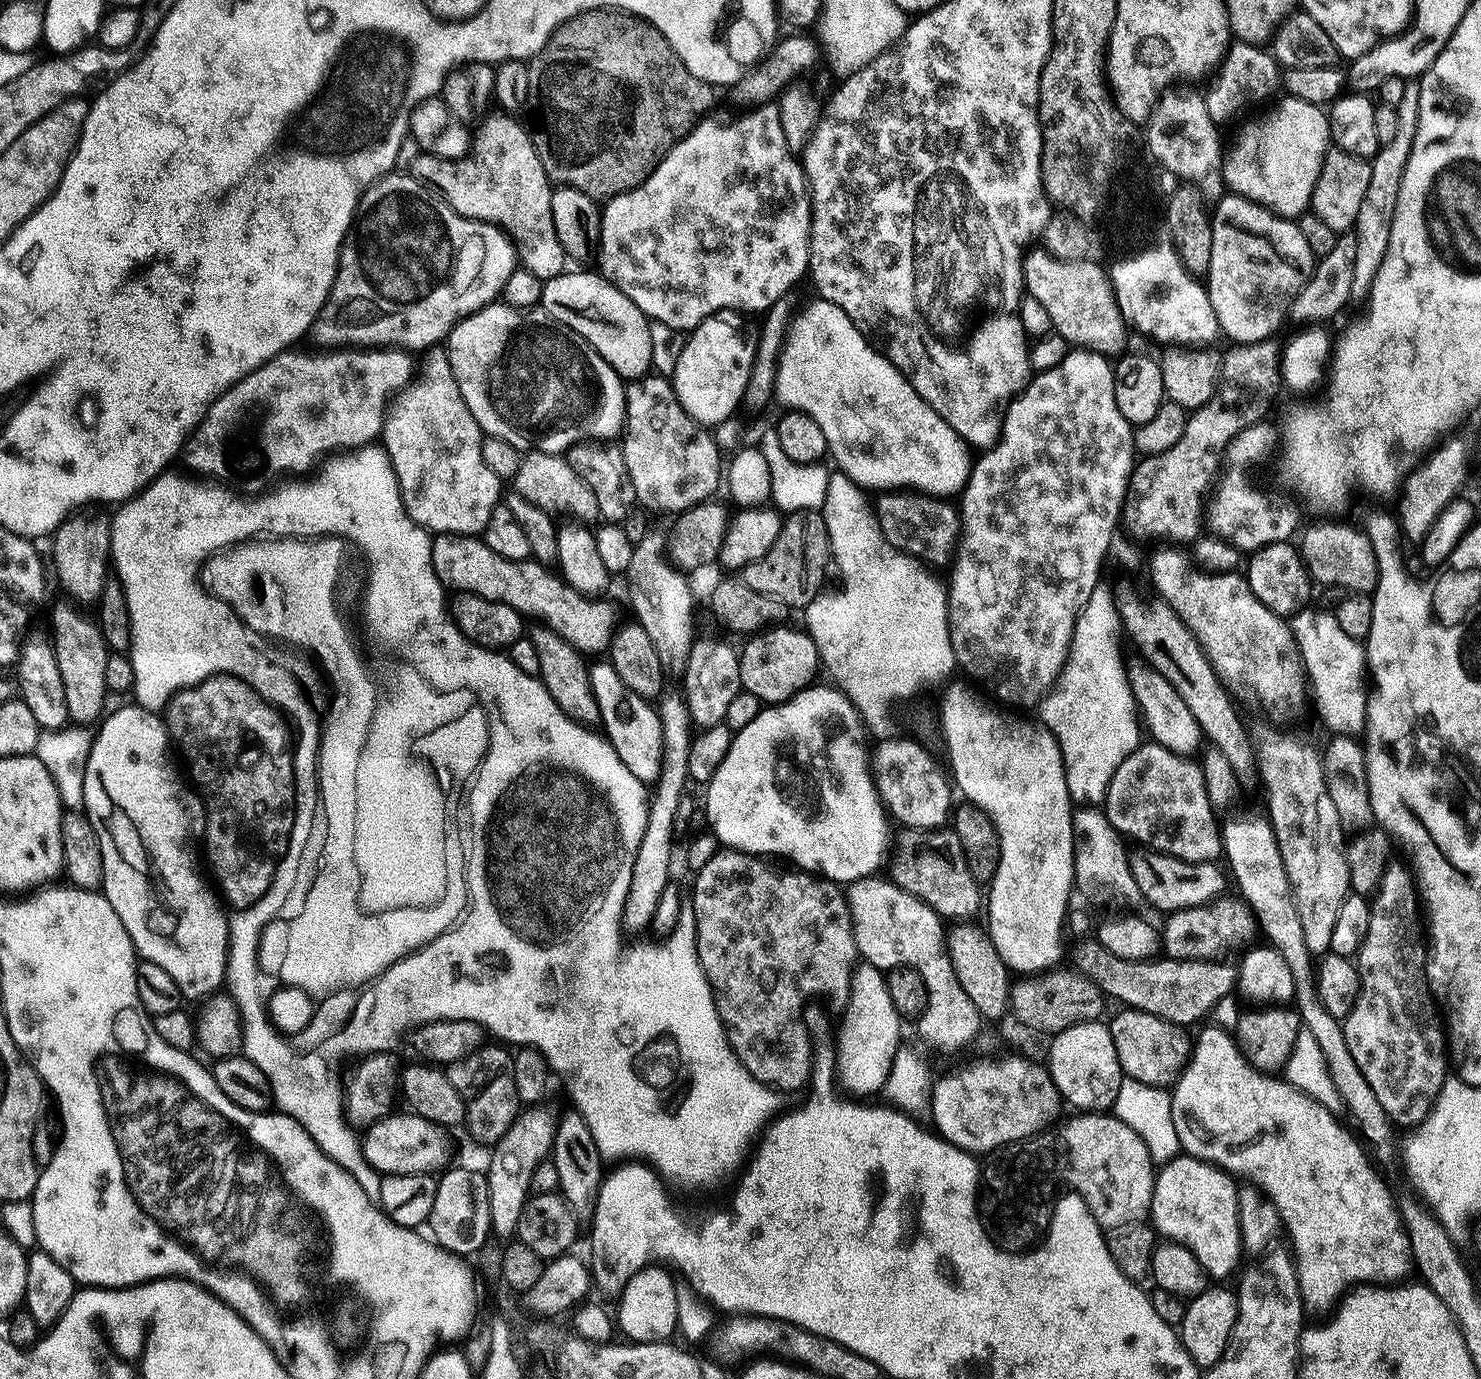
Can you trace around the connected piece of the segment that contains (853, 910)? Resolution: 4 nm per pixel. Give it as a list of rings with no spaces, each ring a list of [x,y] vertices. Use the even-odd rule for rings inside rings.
[[[857,880],[847,889],[846,905],[852,917],[852,943],[859,959],[865,964],[873,964],[883,969],[886,964],[894,964],[900,970],[900,960],[912,960],[912,928],[921,901],[911,891],[903,892],[882,880]],[[896,908],[904,916],[896,913]],[[861,956],[861,958],[860,958]]]

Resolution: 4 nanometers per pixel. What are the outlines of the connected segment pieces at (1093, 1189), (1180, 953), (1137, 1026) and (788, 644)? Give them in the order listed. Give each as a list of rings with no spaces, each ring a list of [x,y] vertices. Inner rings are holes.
[[[1080,1114],[1080,1116],[1076,1120],[1076,1133],[1073,1134],[1072,1137],[1069,1138],[1068,1141],[1064,1144],[1064,1153],[1060,1156],[1060,1164],[1064,1167],[1064,1180],[1069,1184],[1070,1187],[1073,1188],[1075,1195],[1078,1197],[1078,1200],[1084,1207],[1087,1209],[1088,1215],[1094,1221],[1097,1229],[1107,1230],[1110,1228],[1117,1228],[1118,1226],[1122,1226],[1123,1224],[1133,1223],[1137,1219],[1136,1216],[1140,1212],[1140,1207],[1147,1205],[1149,1200],[1151,1199],[1151,1189],[1152,1189],[1152,1181],[1154,1179],[1154,1162],[1151,1157],[1148,1155],[1148,1148],[1145,1147],[1134,1134],[1134,1130],[1127,1128],[1124,1124],[1112,1119],[1111,1117],[1104,1118],[1102,1116],[1096,1116],[1100,1114]]]
[[[1217,898],[1197,908],[1183,908],[1181,912],[1173,912],[1162,928],[1162,948],[1174,960],[1215,961],[1223,952],[1231,948],[1240,948],[1243,944],[1251,945],[1252,928],[1254,932],[1254,916],[1243,899],[1224,900]]]
[[[1126,1008],[1122,1011],[1108,1024],[1121,1073],[1129,1081],[1151,1088],[1173,1085],[1179,1079],[1184,1065],[1182,1036],[1179,1033],[1182,1032],[1181,1027],[1136,1009]]]
[[[773,627],[768,634],[761,633],[756,639],[745,646],[744,652],[739,653],[740,658],[740,687],[749,692],[756,700],[761,700],[761,705],[777,706],[785,704],[802,688],[807,688],[813,683],[812,675],[818,672],[818,659],[815,642],[809,639],[803,631],[795,632],[792,628]]]

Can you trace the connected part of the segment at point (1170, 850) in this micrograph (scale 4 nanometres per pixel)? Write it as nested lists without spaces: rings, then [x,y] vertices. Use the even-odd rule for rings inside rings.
[[[1144,746],[1130,753],[1110,778],[1102,811],[1114,831],[1129,841],[1137,840],[1164,856],[1185,860],[1188,866],[1215,861],[1222,852],[1222,832],[1214,821],[1204,820],[1206,807],[1196,797],[1196,786],[1205,784],[1206,773],[1203,767],[1191,769],[1175,762],[1148,752]]]

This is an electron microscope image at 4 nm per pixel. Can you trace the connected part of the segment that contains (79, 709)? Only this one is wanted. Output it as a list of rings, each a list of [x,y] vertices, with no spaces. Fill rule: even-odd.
[[[63,603],[52,612],[52,632],[50,631],[50,634],[54,639],[58,674],[62,674],[68,719],[76,726],[92,723],[95,725],[105,711],[104,696],[106,697],[108,687],[104,667],[108,661],[110,649],[105,644],[99,627],[93,621],[91,624],[90,621],[75,612],[75,610],[77,611],[75,607],[69,603]]]

